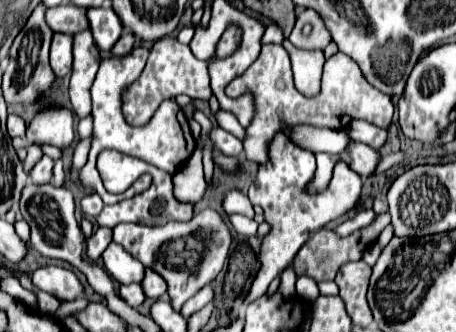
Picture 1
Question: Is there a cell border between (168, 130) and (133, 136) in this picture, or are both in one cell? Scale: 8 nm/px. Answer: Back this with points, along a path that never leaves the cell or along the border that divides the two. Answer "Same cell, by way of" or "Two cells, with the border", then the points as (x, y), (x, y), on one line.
Same cell, by way of (150, 134)

